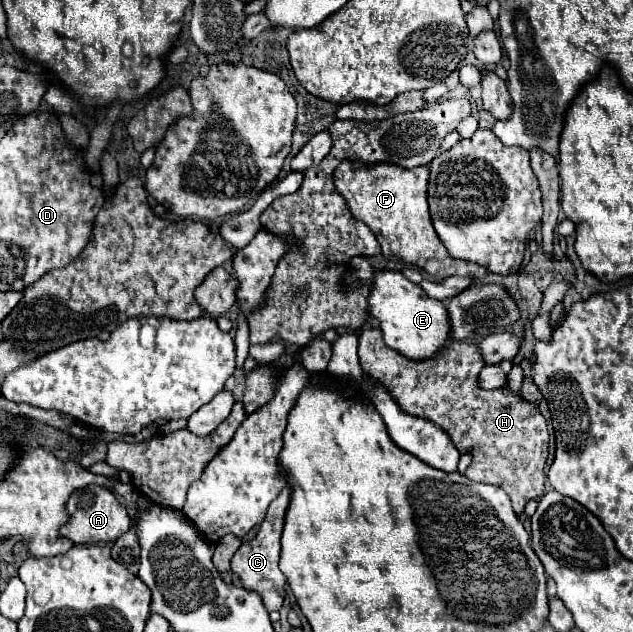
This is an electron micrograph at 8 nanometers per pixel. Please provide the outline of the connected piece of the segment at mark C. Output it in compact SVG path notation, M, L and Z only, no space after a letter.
M284 487L280 491L280 495L270 505L268 515L266 515L264 523L260 525L256 537L250 539L250 541L244 541L242 547L232 557L232 571L242 577L242 587L260 593L262 595L262 601L264 601L264 605L266 605L268 611L278 611L282 607L282 603L284 603L286 577L278 569L278 557L280 557L280 535L282 535L284 517L286 517L288 505L290 505L290 495L292 495L290 487Z

